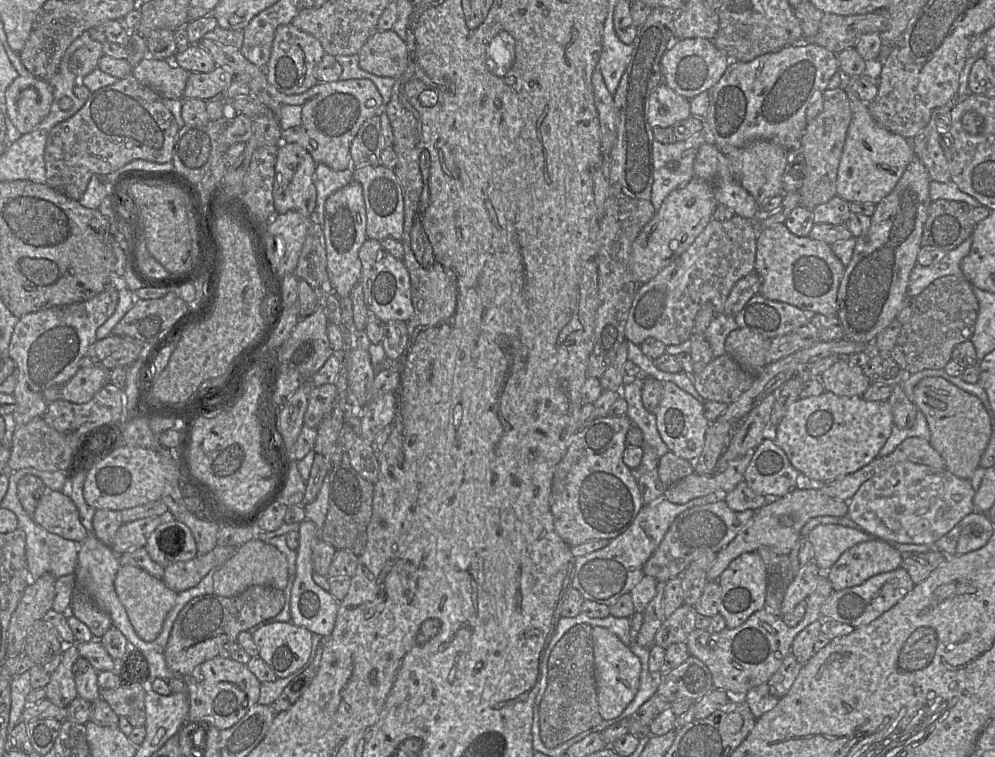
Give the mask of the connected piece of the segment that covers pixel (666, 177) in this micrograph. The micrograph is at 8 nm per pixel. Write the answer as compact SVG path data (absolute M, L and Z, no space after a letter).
M704 120L704 128L694 134L692 137L684 140L684 141L675 141L674 143L663 144L659 141L654 139L653 142L653 187L652 187L652 194L651 194L651 202L657 211L666 197L674 190L685 186L688 182L690 182L694 177L693 166L695 162L695 158L700 146L704 143L711 143L711 133L708 127L705 127L705 120Z

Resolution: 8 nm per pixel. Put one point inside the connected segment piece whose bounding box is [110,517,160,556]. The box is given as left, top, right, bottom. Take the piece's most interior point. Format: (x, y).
(134, 534)

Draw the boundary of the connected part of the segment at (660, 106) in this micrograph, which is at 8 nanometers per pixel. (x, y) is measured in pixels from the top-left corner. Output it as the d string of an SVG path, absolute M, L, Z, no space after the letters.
M661 83L650 95L648 119L652 128L673 127L691 116L690 100Z

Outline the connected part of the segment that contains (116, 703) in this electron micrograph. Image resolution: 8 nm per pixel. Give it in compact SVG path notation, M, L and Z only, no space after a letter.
M142 684L101 690L100 696L118 716L127 717L135 710L144 708L145 690Z

